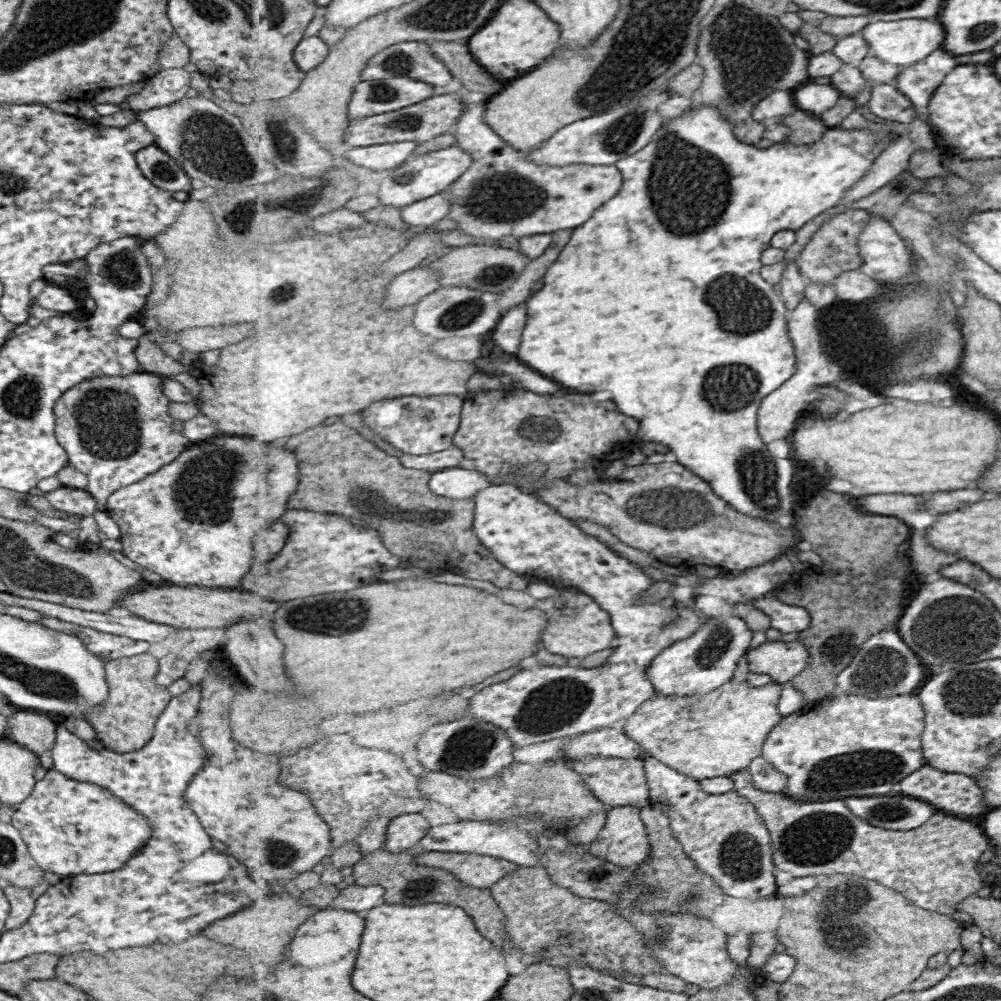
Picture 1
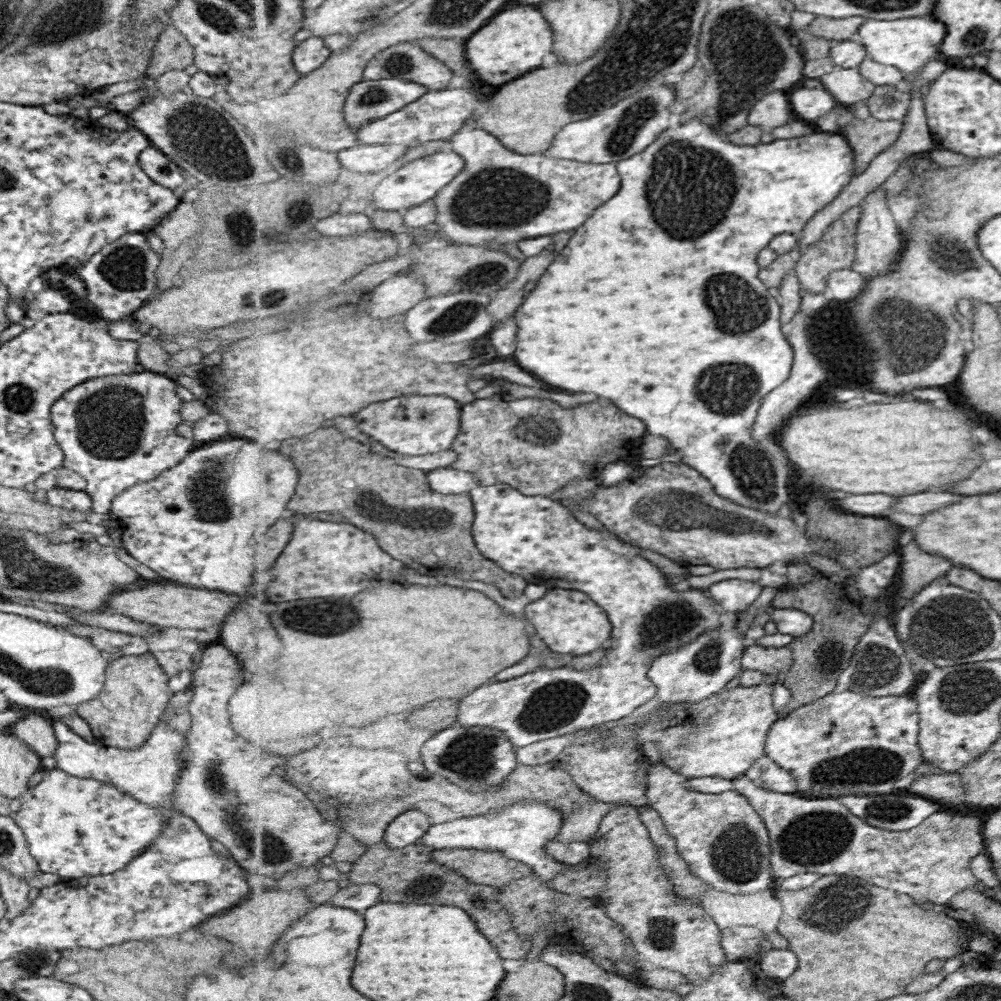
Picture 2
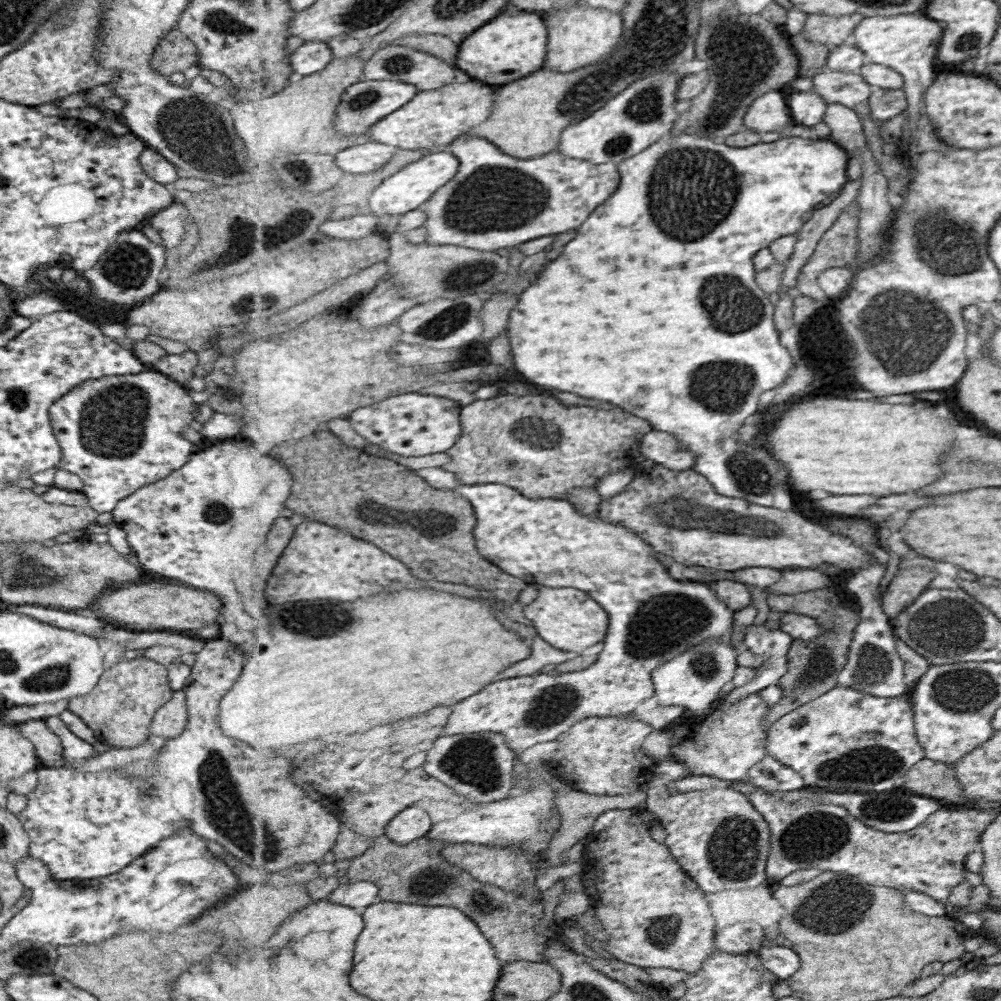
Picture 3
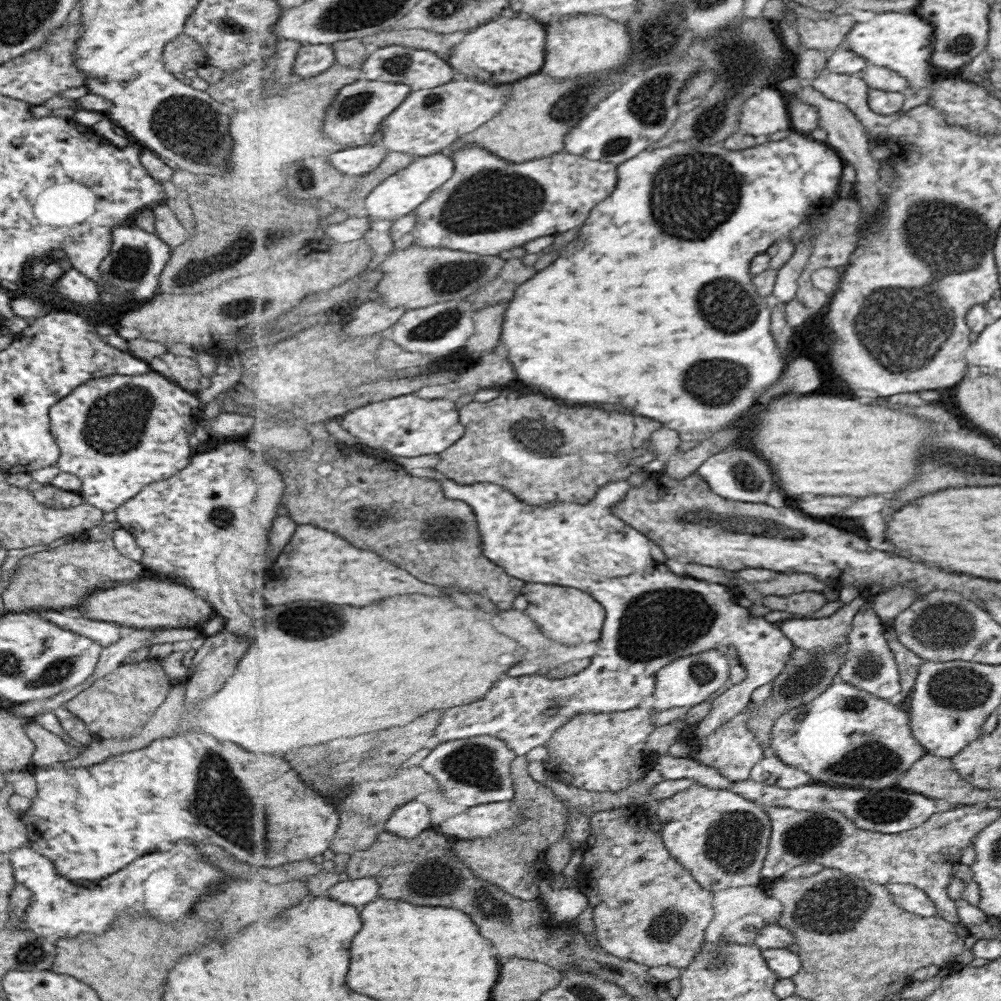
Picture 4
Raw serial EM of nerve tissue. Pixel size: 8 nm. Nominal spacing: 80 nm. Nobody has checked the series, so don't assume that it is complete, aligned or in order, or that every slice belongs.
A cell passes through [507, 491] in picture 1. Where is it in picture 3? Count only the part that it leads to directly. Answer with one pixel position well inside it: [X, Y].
[654, 619]

